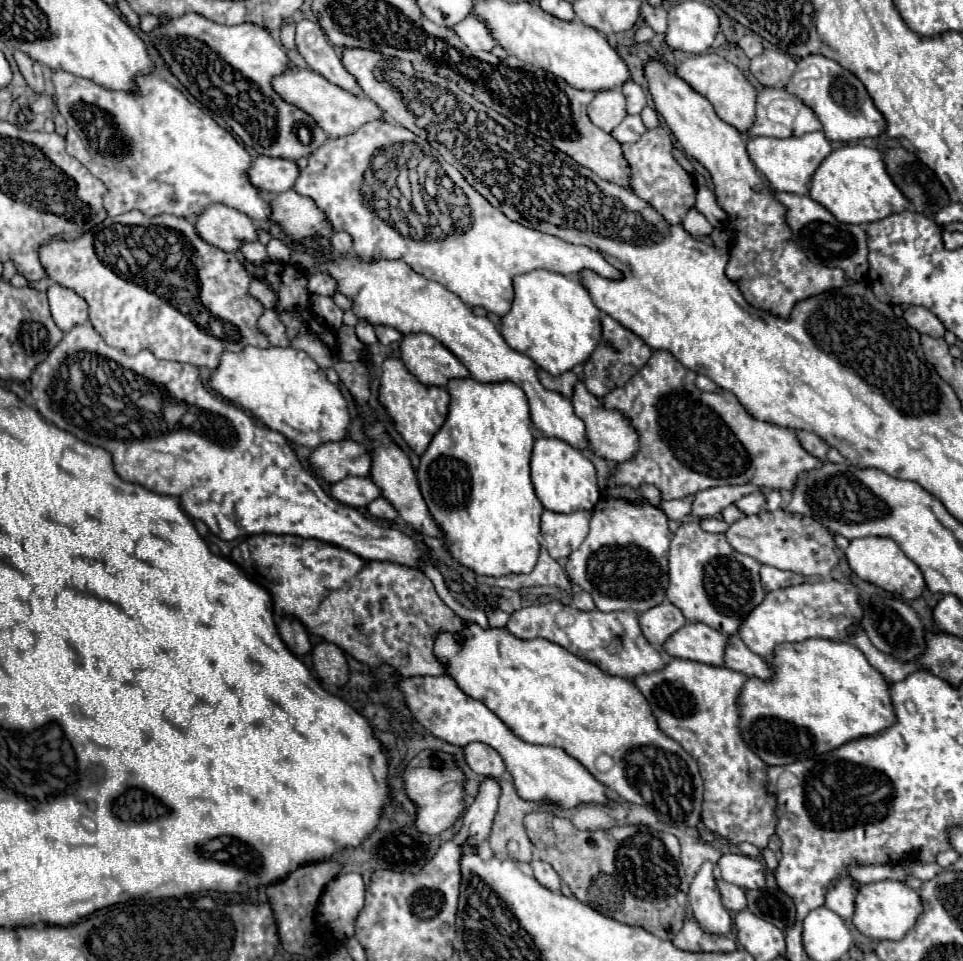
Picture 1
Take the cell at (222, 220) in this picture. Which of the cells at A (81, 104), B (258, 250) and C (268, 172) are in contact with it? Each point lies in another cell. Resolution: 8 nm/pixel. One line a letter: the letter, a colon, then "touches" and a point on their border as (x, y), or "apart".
A: touches (230, 207)
B: touches (245, 241)
C: apart

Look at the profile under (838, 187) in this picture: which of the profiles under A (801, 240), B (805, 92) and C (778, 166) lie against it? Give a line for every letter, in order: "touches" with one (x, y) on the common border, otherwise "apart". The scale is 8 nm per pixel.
A: touches (832, 213)
B: touches (848, 142)
C: touches (818, 167)

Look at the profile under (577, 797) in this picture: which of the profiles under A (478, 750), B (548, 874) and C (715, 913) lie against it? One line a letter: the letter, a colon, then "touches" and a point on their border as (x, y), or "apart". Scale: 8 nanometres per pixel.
A: touches (492, 749)
B: apart
C: apart

